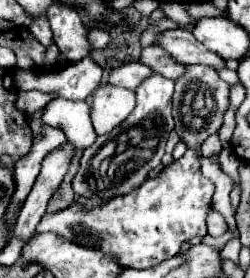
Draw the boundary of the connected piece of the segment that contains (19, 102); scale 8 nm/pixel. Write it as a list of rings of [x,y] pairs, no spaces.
[[[18,91],[18,99],[16,99],[16,107],[20,111],[24,111],[24,115],[32,115],[36,111],[40,111],[44,107],[44,103],[48,99],[52,99],[54,95],[48,93],[34,93],[34,91]]]

